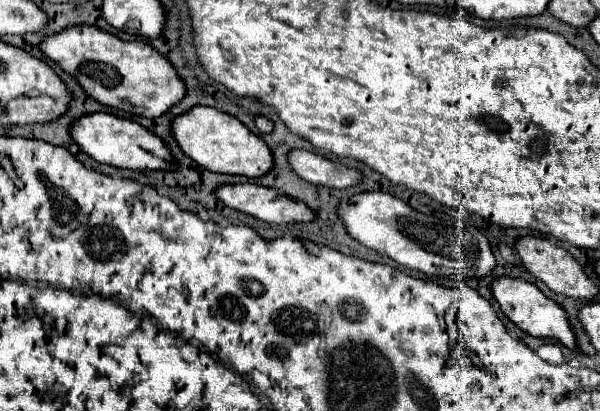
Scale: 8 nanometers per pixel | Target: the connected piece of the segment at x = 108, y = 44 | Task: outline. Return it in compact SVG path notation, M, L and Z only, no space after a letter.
M70 25L48 35L40 51L74 77L86 95L102 105L124 109L142 117L158 117L178 103L186 89L172 65L144 41L122 41L94 25Z

